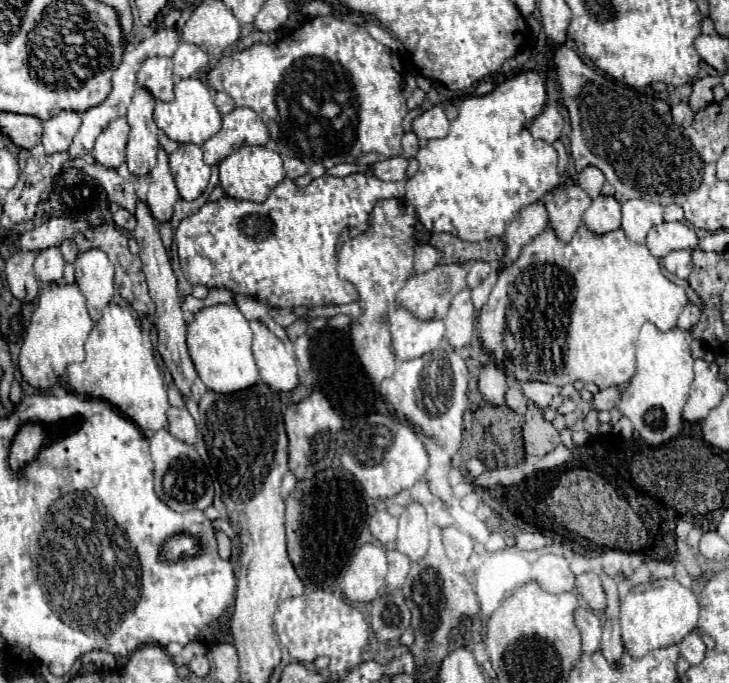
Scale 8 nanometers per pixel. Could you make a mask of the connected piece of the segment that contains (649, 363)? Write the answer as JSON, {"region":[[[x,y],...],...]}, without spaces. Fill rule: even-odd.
{"region":[[[646,323],[640,331],[640,339],[636,339],[636,373],[622,391],[618,409],[632,421],[644,445],[660,445],[674,439],[680,433],[682,407],[688,399],[690,383],[694,379],[692,371],[694,359],[690,355],[690,343],[692,343],[690,331],[680,331],[678,327],[670,331],[658,331],[652,323]],[[656,407],[664,411],[664,417],[660,423],[648,425],[644,417],[650,409]]]}

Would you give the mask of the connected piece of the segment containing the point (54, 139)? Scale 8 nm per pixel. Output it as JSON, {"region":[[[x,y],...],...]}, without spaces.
{"region":[[[60,111],[44,123],[42,145],[46,153],[68,151],[76,131],[80,129],[80,115],[76,111]]]}

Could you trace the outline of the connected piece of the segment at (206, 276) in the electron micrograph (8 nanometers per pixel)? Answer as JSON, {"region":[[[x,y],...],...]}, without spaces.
{"region":[[[354,173],[348,177],[322,175],[314,179],[308,187],[294,185],[292,179],[284,177],[280,185],[262,203],[236,201],[232,197],[222,197],[218,201],[208,201],[200,211],[186,217],[176,233],[174,241],[178,245],[180,267],[192,285],[206,285],[208,289],[226,287],[234,293],[256,295],[266,299],[274,307],[298,307],[298,305],[342,305],[358,299],[352,283],[342,283],[336,265],[338,237],[344,227],[358,227],[358,231],[368,229],[368,215],[378,199],[398,197],[398,185],[392,181],[376,179],[368,173]]]}

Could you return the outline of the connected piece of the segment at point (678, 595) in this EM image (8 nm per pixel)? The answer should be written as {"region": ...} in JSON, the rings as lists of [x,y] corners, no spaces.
{"region":[[[658,579],[650,583],[636,585],[622,601],[620,625],[622,643],[632,657],[644,657],[648,651],[680,643],[698,623],[698,599],[696,595],[682,587],[674,579]]]}

